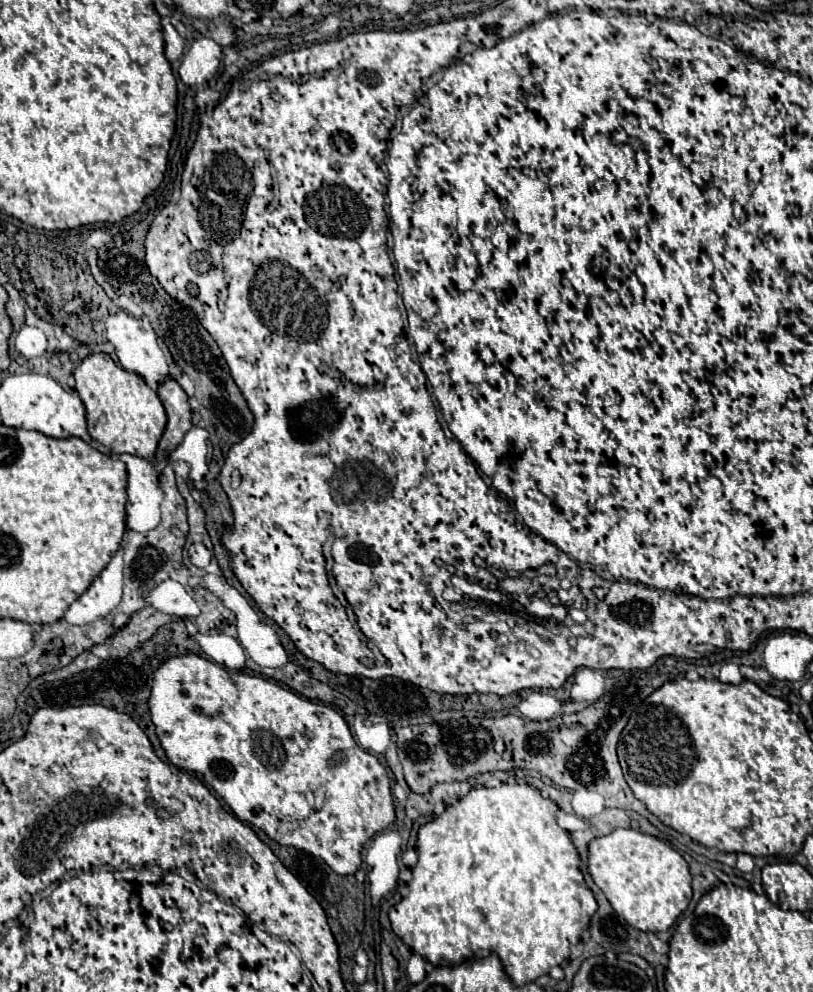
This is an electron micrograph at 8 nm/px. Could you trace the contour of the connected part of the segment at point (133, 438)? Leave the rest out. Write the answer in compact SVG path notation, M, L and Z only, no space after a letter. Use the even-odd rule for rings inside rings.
M89 354L73 374L75 390L87 408L91 438L115 454L127 452L139 458L153 458L167 424L167 414L157 392L135 372L117 366L109 354Z

